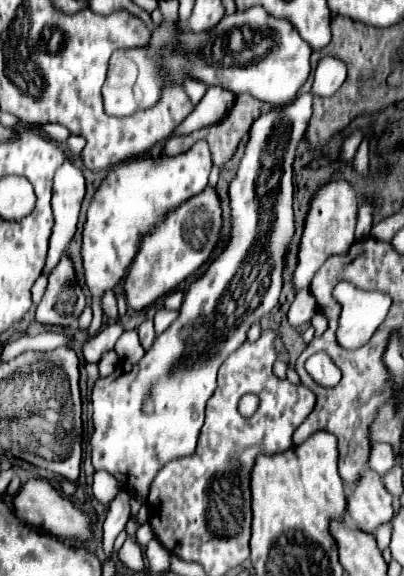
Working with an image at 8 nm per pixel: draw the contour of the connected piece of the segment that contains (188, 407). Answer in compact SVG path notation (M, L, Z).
M300 94L294 98L294 102L282 106L282 108L274 108L266 114L262 114L252 130L250 130L250 140L248 140L248 146L246 146L246 154L240 162L240 168L238 168L238 174L236 178L230 182L230 188L228 188L228 198L230 198L230 234L228 234L228 240L226 240L226 246L224 250L208 264L208 268L188 286L186 290L186 298L184 298L184 304L180 308L180 318L168 328L164 330L162 334L156 336L156 342L152 344L152 348L144 354L144 358L138 362L138 364L130 364L130 362L118 362L116 370L106 376L106 378L100 378L96 384L94 384L94 390L92 390L92 404L94 404L94 434L90 438L90 446L92 446L92 464L96 470L108 470L112 476L116 476L120 480L120 486L124 490L134 490L142 496L144 504L146 504L146 498L148 498L148 490L150 490L150 484L154 480L154 476L158 474L158 470L168 464L170 460L174 458L180 458L180 456L188 456L192 454L192 450L196 448L196 442L198 442L198 436L200 436L200 428L204 424L204 406L208 402L208 398L214 394L216 390L216 372L220 368L220 364L224 362L224 358L228 358L228 354L232 354L234 350L240 348L240 344L246 340L246 330L258 322L264 314L268 314L276 304L278 304L278 296L280 296L280 290L282 290L282 272L284 272L284 266L286 266L286 254L288 254L288 246L290 246L290 240L294 236L294 212L292 212L292 162L294 162L294 150L298 146L298 142L302 140L304 136L304 130L308 126L308 118L312 116L312 94Z

